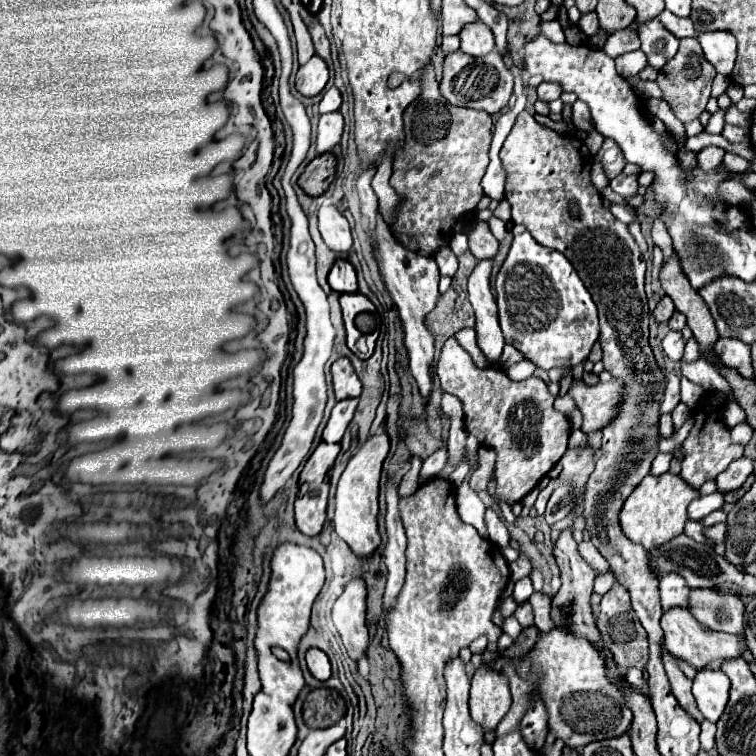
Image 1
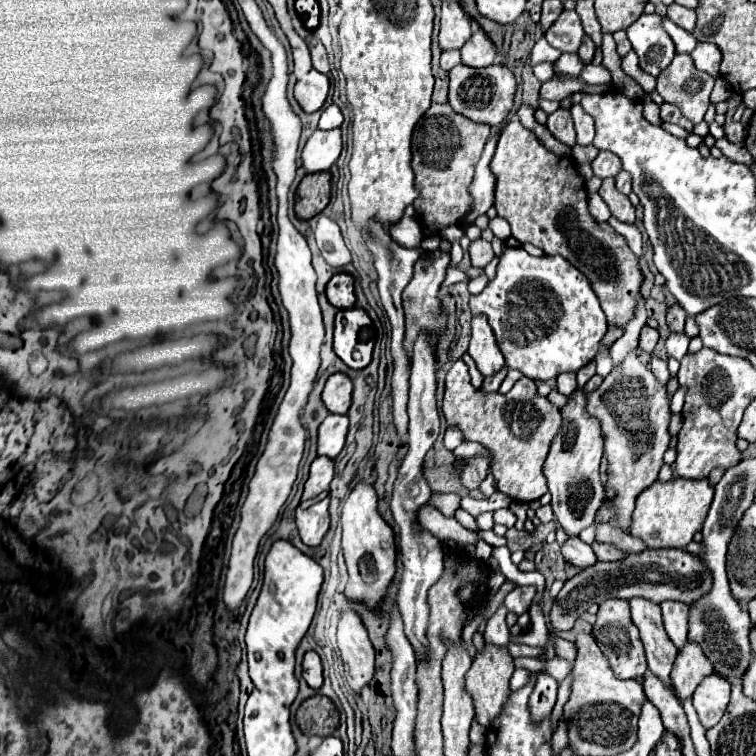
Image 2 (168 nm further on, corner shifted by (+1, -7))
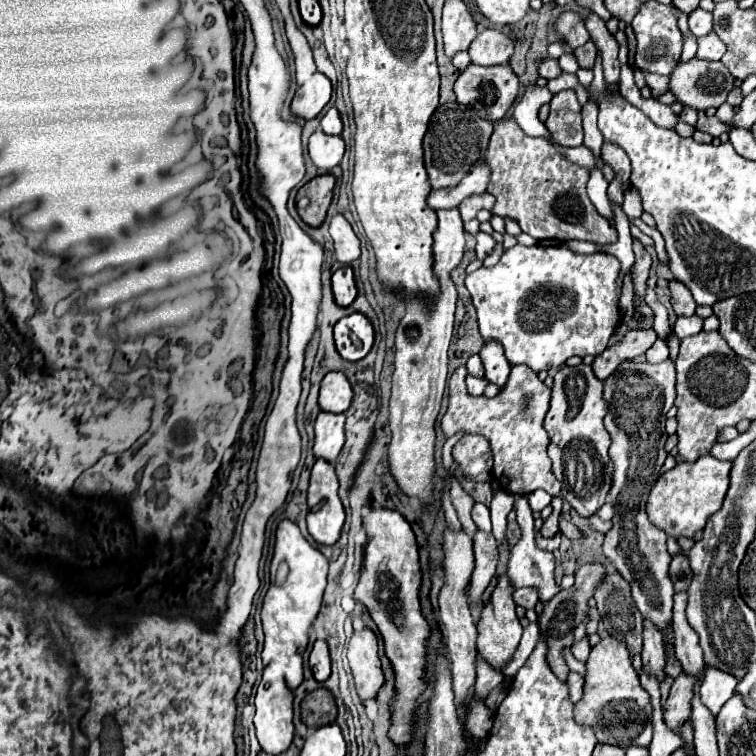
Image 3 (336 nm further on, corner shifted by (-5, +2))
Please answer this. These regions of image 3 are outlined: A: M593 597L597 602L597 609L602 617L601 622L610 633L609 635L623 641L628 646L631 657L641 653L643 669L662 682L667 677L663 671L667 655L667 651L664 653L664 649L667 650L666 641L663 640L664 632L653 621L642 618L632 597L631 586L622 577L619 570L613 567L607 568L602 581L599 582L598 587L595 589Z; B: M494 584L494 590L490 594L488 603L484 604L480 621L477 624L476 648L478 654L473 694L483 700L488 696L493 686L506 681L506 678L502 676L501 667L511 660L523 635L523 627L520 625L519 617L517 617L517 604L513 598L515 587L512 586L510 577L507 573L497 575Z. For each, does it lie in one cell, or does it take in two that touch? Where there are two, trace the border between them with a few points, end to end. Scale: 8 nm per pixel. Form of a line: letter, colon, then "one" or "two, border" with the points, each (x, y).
A: two, border (643, 618), (642, 635), (641, 652)
B: two, border (478, 652), (493, 668), (500, 670)

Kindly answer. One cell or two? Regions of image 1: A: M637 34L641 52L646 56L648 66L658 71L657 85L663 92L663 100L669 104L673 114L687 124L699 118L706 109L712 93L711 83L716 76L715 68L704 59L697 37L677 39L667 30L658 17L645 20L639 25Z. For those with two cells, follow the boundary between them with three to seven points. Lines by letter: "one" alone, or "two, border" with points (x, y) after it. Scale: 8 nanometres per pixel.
A: two, border (680, 39), (674, 55), (658, 71)

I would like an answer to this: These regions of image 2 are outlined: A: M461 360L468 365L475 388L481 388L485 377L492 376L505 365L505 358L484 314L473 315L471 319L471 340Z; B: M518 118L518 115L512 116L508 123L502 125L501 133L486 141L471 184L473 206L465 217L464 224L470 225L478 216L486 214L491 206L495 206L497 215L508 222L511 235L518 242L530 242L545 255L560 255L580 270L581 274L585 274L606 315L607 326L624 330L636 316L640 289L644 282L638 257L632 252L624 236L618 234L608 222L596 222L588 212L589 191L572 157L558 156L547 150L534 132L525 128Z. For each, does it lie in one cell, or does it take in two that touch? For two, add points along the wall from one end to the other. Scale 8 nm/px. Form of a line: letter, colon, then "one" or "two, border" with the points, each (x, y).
A: two, border (467, 351), (475, 364), (484, 377)
B: two, border (498, 134), (497, 144), (489, 163), (489, 168), (495, 175), (494, 205)

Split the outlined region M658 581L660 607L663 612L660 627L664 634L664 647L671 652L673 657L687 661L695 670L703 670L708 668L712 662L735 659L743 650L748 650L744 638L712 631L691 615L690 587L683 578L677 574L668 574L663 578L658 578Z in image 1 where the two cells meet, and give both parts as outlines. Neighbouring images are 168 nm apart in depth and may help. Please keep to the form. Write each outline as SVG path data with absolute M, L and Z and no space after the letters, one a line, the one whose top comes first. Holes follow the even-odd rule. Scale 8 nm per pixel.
M677 574L664 575L663 578L658 578L660 607L665 613L675 608L680 610L691 610L690 604L690 587Z
M674 610L667 611L662 614L660 619L660 627L664 634L664 647L671 652L673 657L681 661L687 661L690 667L695 670L703 670L708 668L712 662L735 659L740 656L743 650L748 650L744 638L736 638L731 634L723 634L719 631L712 631L706 625L700 623L691 615L691 610Z

